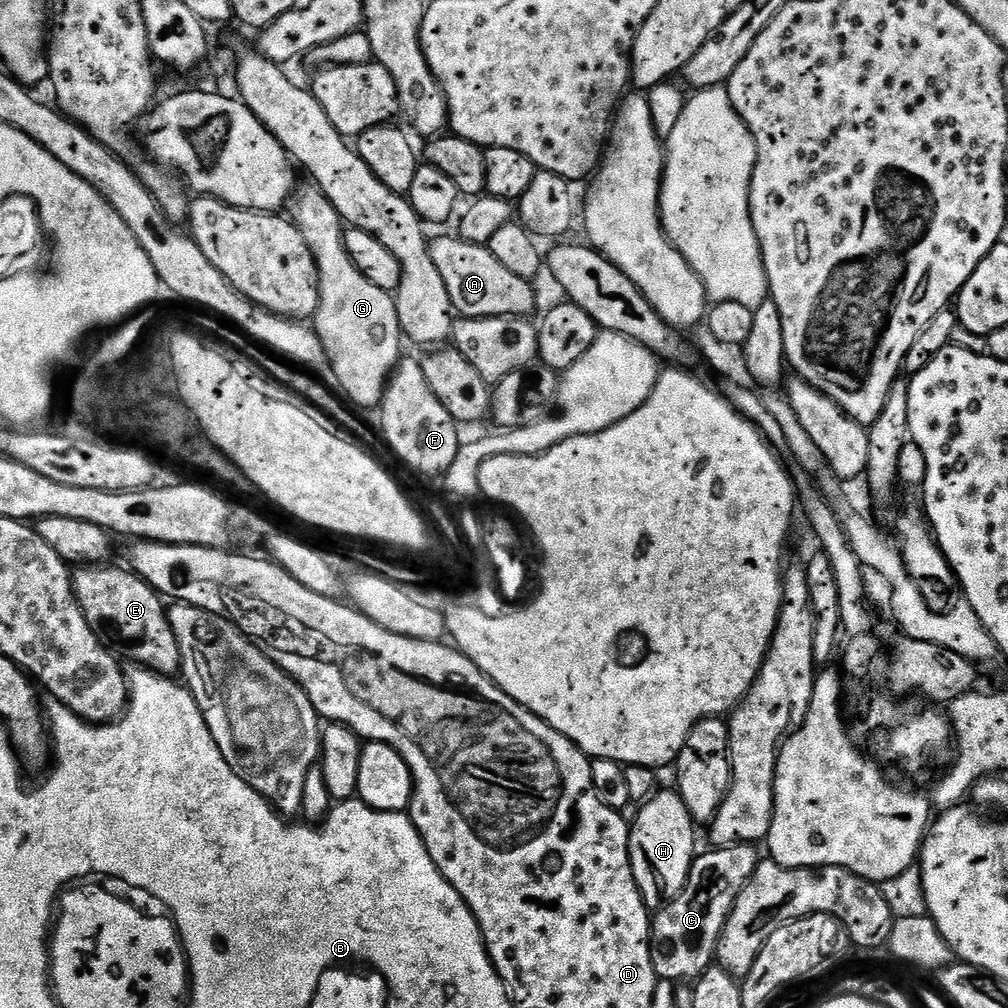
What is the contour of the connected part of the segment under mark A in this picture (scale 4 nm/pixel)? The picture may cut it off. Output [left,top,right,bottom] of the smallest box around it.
[428,235,536,318]

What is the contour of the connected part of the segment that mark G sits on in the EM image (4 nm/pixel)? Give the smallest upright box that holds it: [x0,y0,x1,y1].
[286,186,402,409]

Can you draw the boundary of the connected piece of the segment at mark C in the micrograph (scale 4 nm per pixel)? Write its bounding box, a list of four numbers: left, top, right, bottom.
[651,844,762,982]

